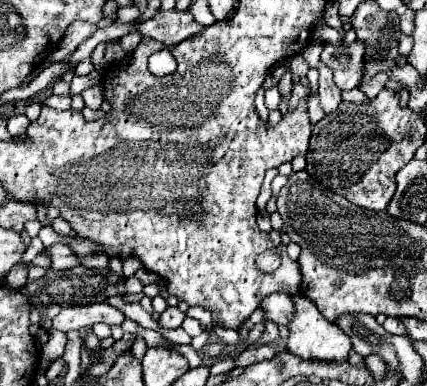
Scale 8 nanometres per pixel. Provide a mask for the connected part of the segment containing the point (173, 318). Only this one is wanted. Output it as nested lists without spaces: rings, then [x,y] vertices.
[[[168,307],[162,315],[160,315],[160,325],[166,329],[176,329],[182,325],[182,321],[186,319],[186,315],[178,309],[178,307]]]

